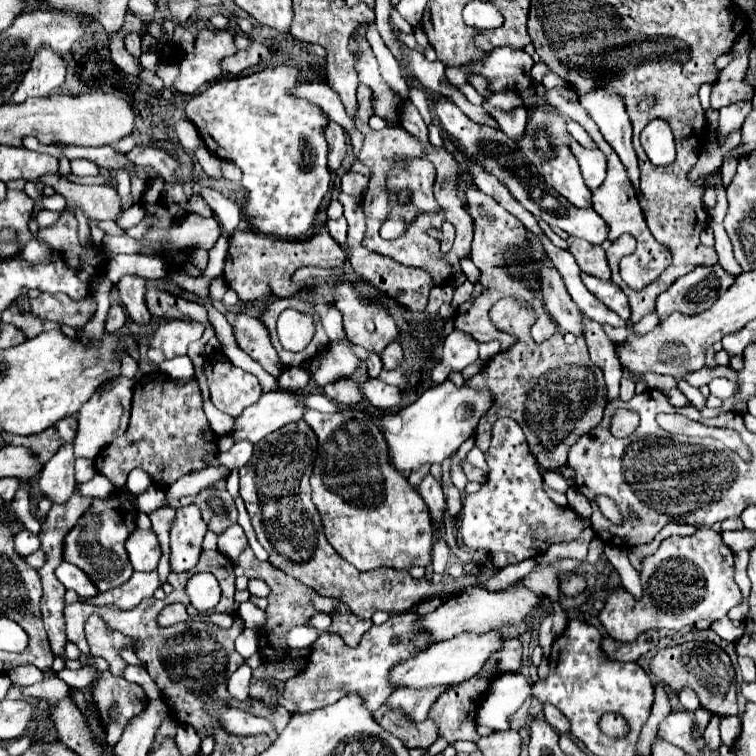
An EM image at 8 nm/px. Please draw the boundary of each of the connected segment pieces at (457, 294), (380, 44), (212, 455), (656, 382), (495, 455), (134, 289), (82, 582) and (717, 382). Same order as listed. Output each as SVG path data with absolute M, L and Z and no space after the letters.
M466 280L460 288L454 290L454 298L452 298L450 306L452 306L452 308L458 308L460 304L464 304L464 302L470 298L470 294L472 294L472 282Z
M366 24L366 38L378 58L378 64L380 64L380 72L384 76L384 80L388 82L388 86L402 98L406 100L408 98L408 84L406 84L406 78L398 66L398 62L394 60L392 52L386 48L384 40L380 38L378 30L374 24Z
M146 374L134 388L132 416L128 430L108 444L96 458L94 466L98 474L106 476L114 486L126 484L128 472L140 466L154 484L168 488L180 476L204 470L208 466L220 466L218 462L218 436L210 428L210 422L202 410L202 396L198 382L192 380L178 386L166 374Z
M644 372L642 378L648 382L650 388L656 388L656 390L662 390L662 392L668 392L668 390L676 388L676 378L672 378L672 376L662 376L662 374Z
M498 418L492 428L492 442L486 452L490 466L488 482L462 502L460 532L468 548L486 550L494 568L522 562L544 554L554 542L576 540L584 530L584 520L568 506L554 504L542 490L538 462L528 450L522 428L512 418Z
M124 276L118 282L118 292L120 292L120 302L126 308L128 316L136 324L148 324L152 314L146 308L146 280L138 276Z
M68 562L60 564L56 568L56 576L64 584L64 588L74 590L80 598L94 598L98 594L98 590L90 582L90 578L78 566L74 566L74 564L68 564Z
M714 378L708 386L710 386L710 392L722 400L732 398L738 392L738 382L728 380L728 378Z

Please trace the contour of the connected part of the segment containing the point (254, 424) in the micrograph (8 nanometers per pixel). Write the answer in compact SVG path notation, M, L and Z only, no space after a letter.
M276 390L262 394L262 398L246 408L240 418L236 418L234 430L230 432L236 440L260 442L270 432L302 420L304 402L300 392Z

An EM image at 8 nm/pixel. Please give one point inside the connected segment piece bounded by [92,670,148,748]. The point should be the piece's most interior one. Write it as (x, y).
(117, 701)

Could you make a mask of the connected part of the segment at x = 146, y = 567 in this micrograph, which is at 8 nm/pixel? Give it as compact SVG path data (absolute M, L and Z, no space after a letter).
M136 530L124 544L128 558L138 572L152 572L160 560L160 544L152 530Z

